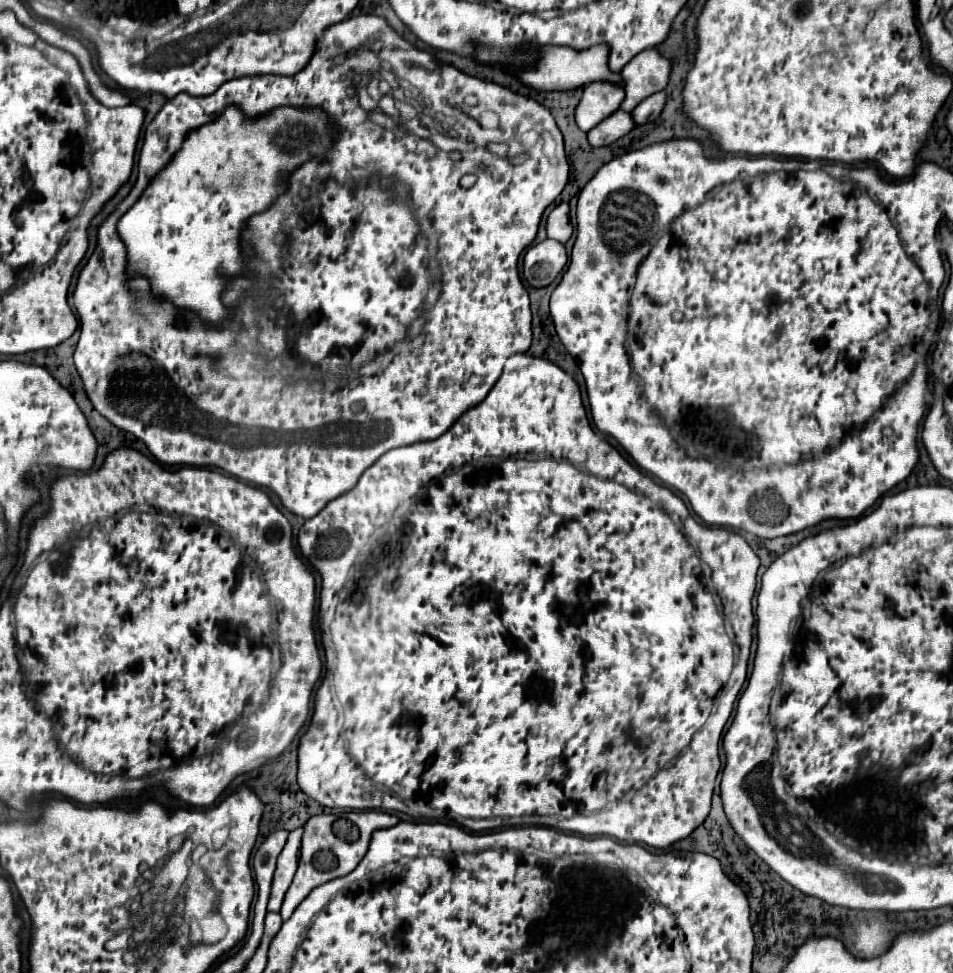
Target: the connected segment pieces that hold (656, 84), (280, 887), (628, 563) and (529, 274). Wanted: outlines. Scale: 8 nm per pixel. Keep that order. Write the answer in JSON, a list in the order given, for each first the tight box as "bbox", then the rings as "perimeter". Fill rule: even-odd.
[{"bbox":[622,49,672,111],"perimeter":[[[646,49],[638,53],[624,69],[622,79],[626,83],[626,99],[622,103],[622,111],[632,111],[646,97],[656,91],[664,91],[670,79],[672,63],[660,55],[656,49]]]},{"bbox":[268,829,304,911],"perimeter":[[[294,829],[288,837],[286,847],[282,849],[280,857],[278,857],[278,867],[274,873],[274,881],[272,881],[272,893],[270,893],[270,901],[268,901],[268,911],[280,911],[282,899],[294,879],[294,873],[298,869],[298,857],[300,857],[300,839],[302,839],[304,829]]]},{"bbox":[298,355,760,849],"perimeter":[[[514,355],[514,357],[508,357],[506,359],[506,365],[504,365],[504,371],[500,375],[500,381],[492,387],[492,391],[486,395],[486,399],[468,409],[454,425],[452,429],[448,429],[444,435],[440,435],[438,439],[432,439],[432,441],[422,441],[422,443],[414,443],[414,445],[408,445],[408,447],[398,447],[394,451],[388,451],[386,455],[382,455],[362,477],[360,481],[356,483],[354,489],[350,489],[348,493],[344,493],[342,497],[330,501],[316,517],[308,519],[300,531],[298,531],[298,551],[300,555],[320,573],[322,577],[322,589],[320,589],[320,607],[317,612],[319,629],[321,631],[321,644],[324,649],[325,656],[325,668],[327,670],[322,679],[322,684],[318,693],[316,693],[316,711],[314,711],[314,717],[310,719],[310,725],[306,729],[306,733],[300,737],[300,745],[298,745],[298,785],[300,789],[312,797],[314,801],[318,801],[320,805],[324,807],[330,807],[330,809],[356,809],[356,811],[366,811],[366,809],[386,809],[386,811],[402,811],[402,813],[408,813],[412,817],[428,817],[428,819],[436,819],[437,821],[448,821],[452,823],[452,820],[459,826],[471,832],[483,832],[491,830],[500,830],[510,827],[518,826],[544,826],[551,827],[557,830],[564,830],[562,832],[580,833],[580,835],[610,835],[610,837],[616,837],[620,839],[622,843],[627,844],[641,844],[650,849],[664,849],[668,845],[672,845],[674,841],[680,841],[684,837],[688,837],[698,825],[702,825],[702,821],[708,817],[710,813],[710,799],[712,799],[712,789],[714,789],[714,779],[716,779],[716,773],[720,769],[720,759],[718,759],[718,743],[720,743],[720,735],[722,735],[722,729],[730,717],[730,711],[732,711],[732,701],[726,699],[724,695],[720,695],[720,689],[728,683],[730,675],[732,675],[732,669],[734,669],[734,645],[730,641],[730,637],[726,635],[724,631],[724,615],[730,619],[728,613],[752,613],[752,597],[754,597],[754,589],[756,589],[756,571],[758,571],[758,565],[760,565],[760,559],[756,557],[756,553],[752,551],[752,547],[746,543],[744,537],[740,537],[738,533],[734,531],[729,531],[725,528],[720,527],[708,527],[701,524],[694,516],[691,514],[689,509],[683,500],[672,492],[670,489],[662,486],[660,484],[654,483],[650,477],[640,471],[640,469],[630,462],[628,462],[602,435],[596,435],[588,423],[588,417],[586,417],[586,409],[582,405],[582,399],[580,399],[580,389],[576,385],[576,381],[566,373],[562,371],[558,365],[550,363],[548,359],[544,357],[532,357],[532,355]],[[430,481],[436,481],[434,485],[428,487],[428,495],[424,501],[418,503],[418,507],[412,511],[414,517],[416,517],[416,527],[408,529],[408,531],[402,531],[402,529],[396,529],[398,533],[388,533],[384,539],[376,541],[374,549],[370,551],[370,535],[376,527],[386,527],[390,523],[390,529],[396,525],[398,526],[400,516],[394,516],[394,509],[398,505],[402,505],[408,497],[416,495],[420,491],[422,485],[430,483]],[[412,555],[412,567],[406,567],[406,557]],[[716,589],[716,593],[722,597],[722,605],[724,605],[724,615],[716,609],[716,603],[712,599],[712,593],[710,590]],[[678,739],[684,739],[680,741],[680,749],[686,747],[686,751],[678,757],[678,761],[674,763],[674,767],[670,767],[668,771],[662,769],[670,759],[676,759],[674,755],[674,749],[678,749],[676,741]]]},{"bbox":[522,239,568,287],"perimeter":[[[546,239],[528,249],[522,263],[522,275],[530,287],[546,287],[560,275],[566,261],[568,257],[564,245]]]}]

